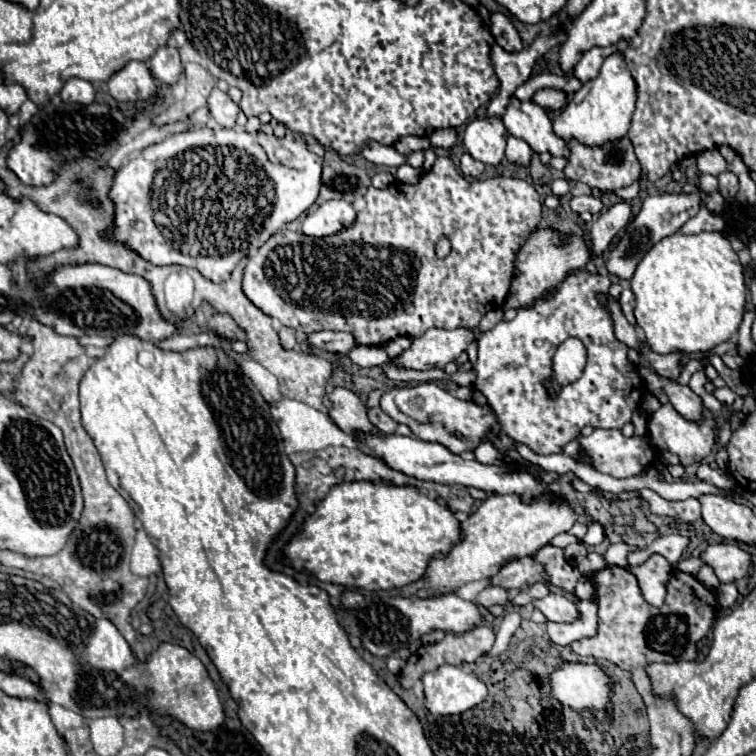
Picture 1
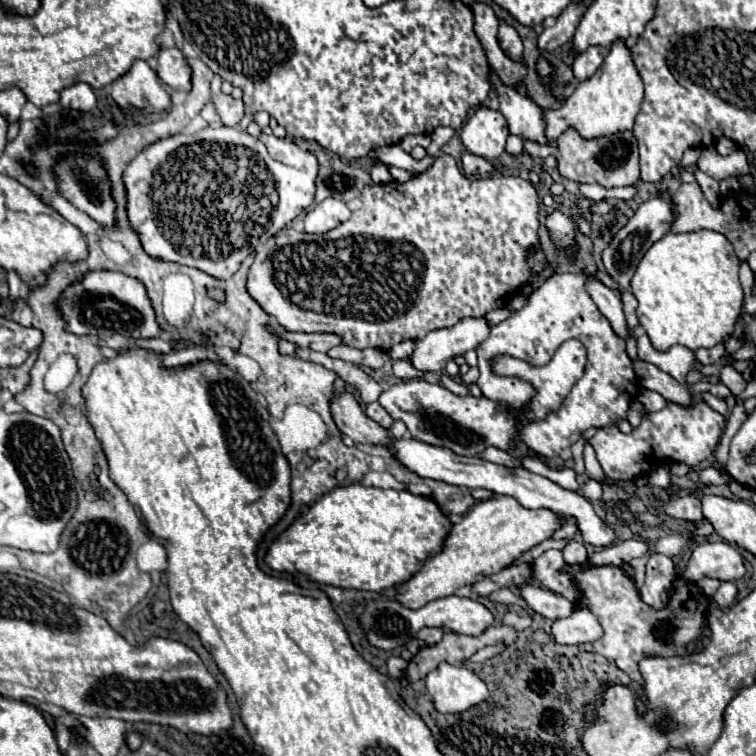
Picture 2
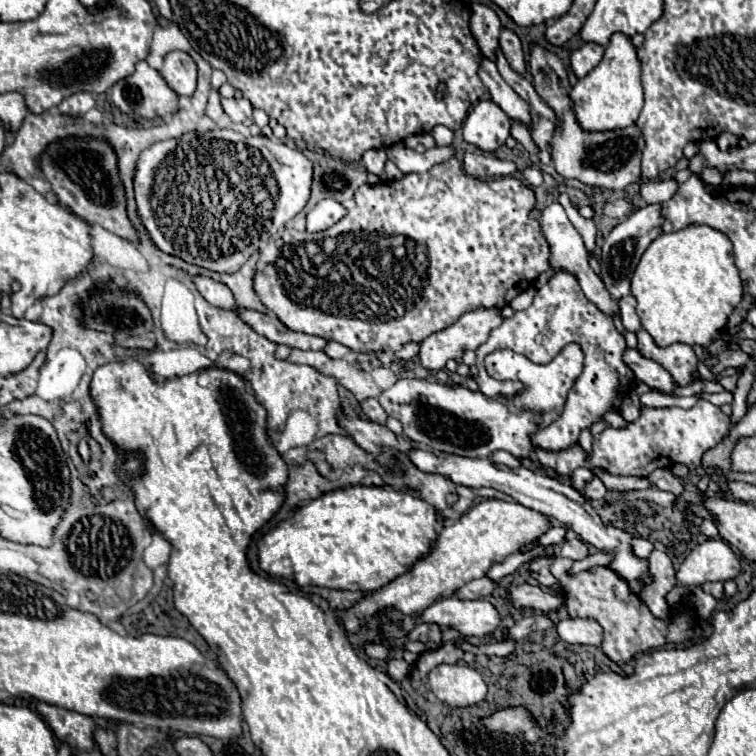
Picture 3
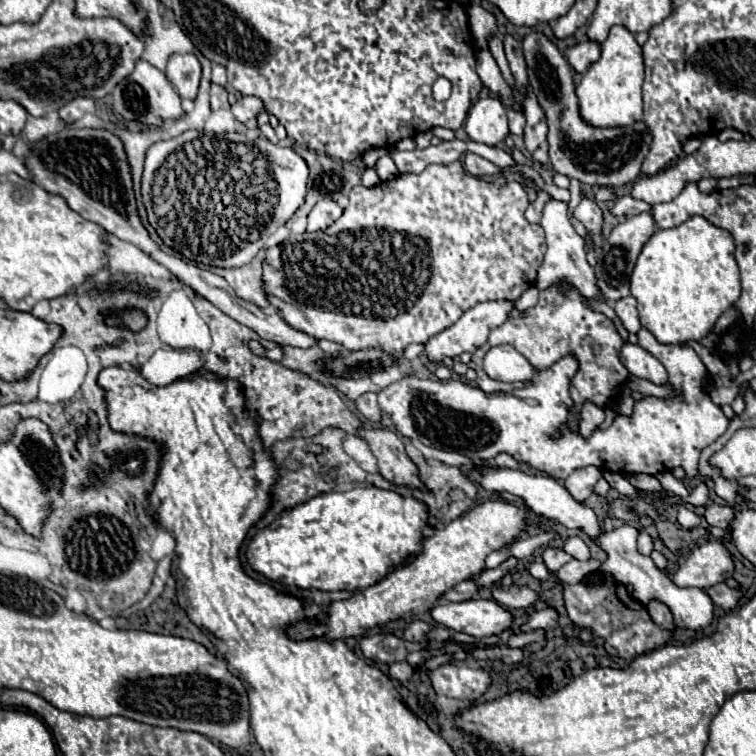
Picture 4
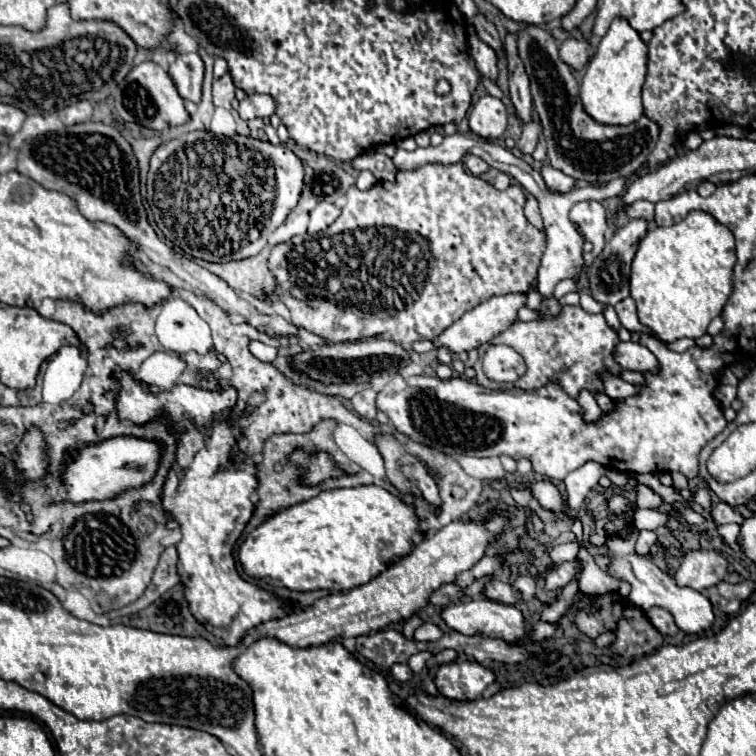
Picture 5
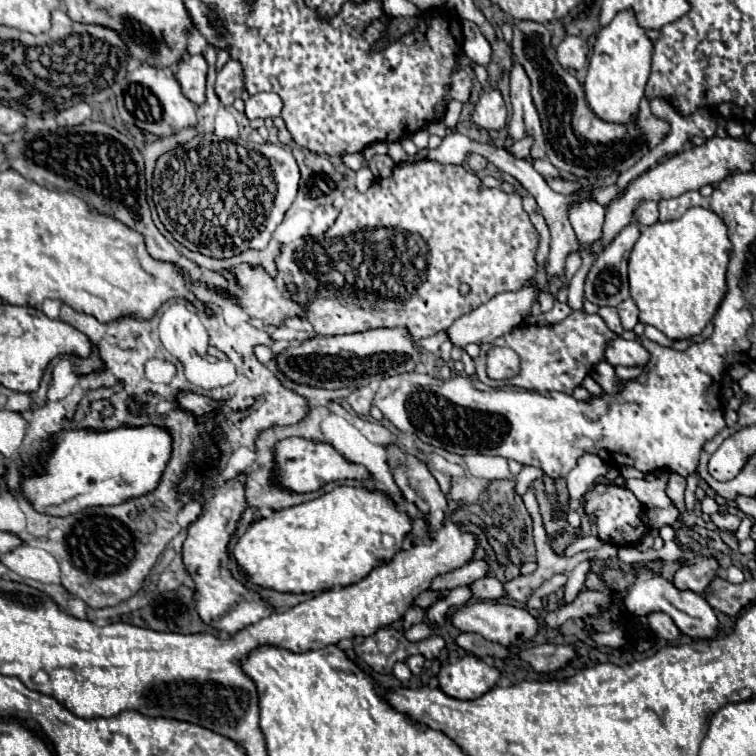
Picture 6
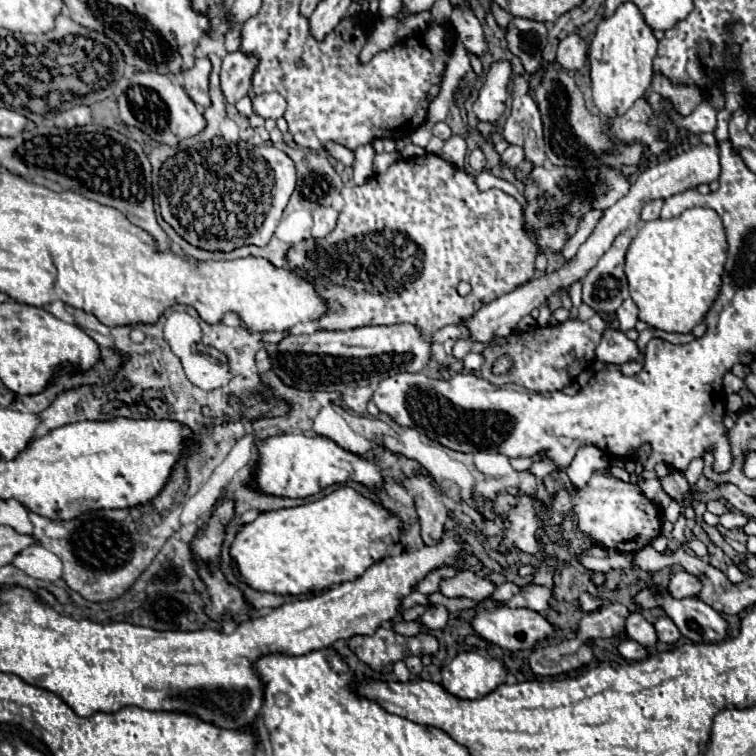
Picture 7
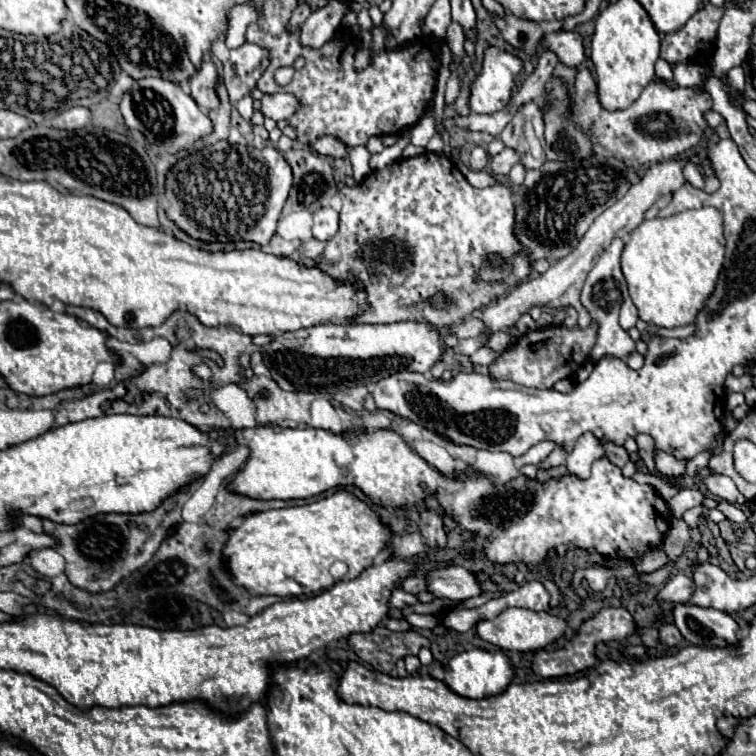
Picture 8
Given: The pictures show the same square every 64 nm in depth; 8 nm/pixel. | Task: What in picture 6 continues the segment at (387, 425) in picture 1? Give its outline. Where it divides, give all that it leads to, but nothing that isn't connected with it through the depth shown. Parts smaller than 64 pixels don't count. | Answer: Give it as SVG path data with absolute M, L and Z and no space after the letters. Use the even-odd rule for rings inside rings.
M368 386L354 390L348 396L348 404L352 406L352 410L358 416L370 416L370 408L372 408L372 400L374 400L374 390L370 390Z

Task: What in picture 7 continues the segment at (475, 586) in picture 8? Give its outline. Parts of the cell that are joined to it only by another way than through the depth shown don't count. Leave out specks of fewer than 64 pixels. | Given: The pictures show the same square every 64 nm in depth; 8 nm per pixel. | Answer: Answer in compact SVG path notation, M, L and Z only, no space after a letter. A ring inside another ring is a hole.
M464 570L456 578L440 582L440 592L444 596L450 596L450 598L464 596L464 598L472 598L472 600L484 602L496 592L496 584L492 580L488 580L488 578L476 576L470 570Z

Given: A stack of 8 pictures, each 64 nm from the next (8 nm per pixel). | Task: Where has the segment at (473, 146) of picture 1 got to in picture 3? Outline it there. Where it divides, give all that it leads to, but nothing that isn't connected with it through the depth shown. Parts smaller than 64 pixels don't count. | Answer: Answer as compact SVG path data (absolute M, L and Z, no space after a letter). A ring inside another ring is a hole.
M480 100L468 114L462 134L468 144L494 154L510 136L510 118L492 100Z

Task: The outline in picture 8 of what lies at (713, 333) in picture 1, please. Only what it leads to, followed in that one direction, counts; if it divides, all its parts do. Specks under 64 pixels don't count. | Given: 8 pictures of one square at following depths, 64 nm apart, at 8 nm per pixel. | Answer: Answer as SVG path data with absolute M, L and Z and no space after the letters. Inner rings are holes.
M710 206L698 210L684 210L668 218L644 220L628 238L622 252L622 272L628 282L630 298L644 322L658 328L678 328L694 324L698 312L712 296L724 263L724 228L722 214Z

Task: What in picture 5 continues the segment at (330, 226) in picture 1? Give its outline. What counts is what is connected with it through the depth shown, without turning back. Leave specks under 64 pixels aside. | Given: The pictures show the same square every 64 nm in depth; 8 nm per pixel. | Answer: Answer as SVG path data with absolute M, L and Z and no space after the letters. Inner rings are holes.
M320 202L312 212L310 212L310 224L308 224L308 232L316 234L326 230L336 218L340 216L340 210L330 204L330 202Z

